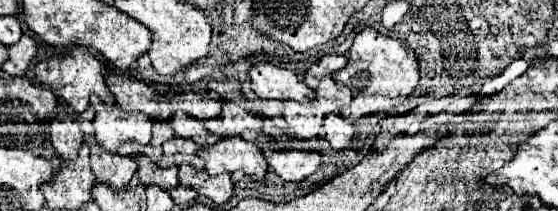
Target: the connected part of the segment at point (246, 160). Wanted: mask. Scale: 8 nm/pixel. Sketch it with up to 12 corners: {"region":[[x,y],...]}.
{"region":[[242,137],[198,149],[210,177],[242,171],[256,181],[268,165]]}

